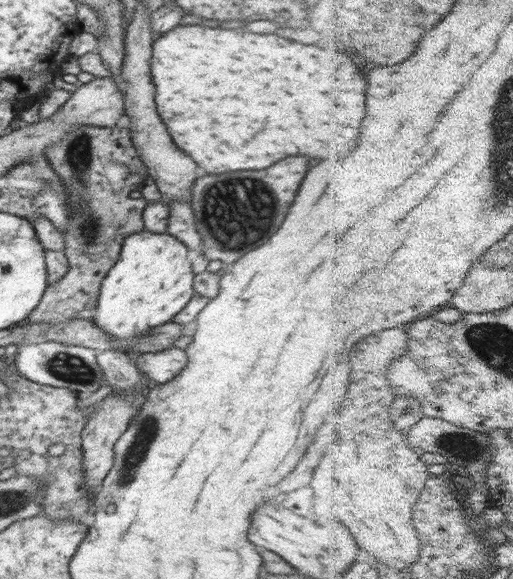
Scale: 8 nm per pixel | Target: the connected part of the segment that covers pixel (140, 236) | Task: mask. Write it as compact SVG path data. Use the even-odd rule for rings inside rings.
M144 229L126 236L121 243L119 258L101 281L97 303L94 305L94 316L91 318L93 324L114 337L131 340L150 335L149 331L152 328L170 322L195 294L192 257L191 250L167 231L152 233Z

